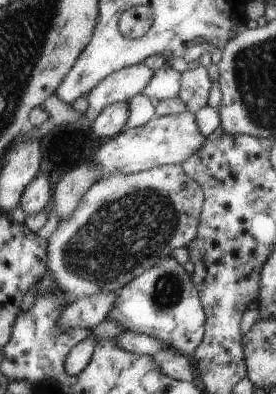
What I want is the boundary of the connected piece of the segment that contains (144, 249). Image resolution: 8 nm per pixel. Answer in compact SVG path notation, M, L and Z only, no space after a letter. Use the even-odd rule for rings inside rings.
M181 165L158 166L148 171L139 171L138 173L129 174L115 171L114 173L99 178L89 187L89 190L85 191L83 198L76 204L74 211L66 219L59 220L56 230L53 232L52 236L46 240L48 244L46 258L48 270L51 276L53 276L56 286L59 286L59 290L64 293L65 304L69 305L77 299L91 297L97 293L118 292L120 288L123 288L123 286L131 282L136 276L149 270L149 268L155 265L157 261L160 261L161 258L169 257L176 248L187 248L197 234L203 201L204 192L202 191L201 185L190 176L187 176L183 168L181 168Z

